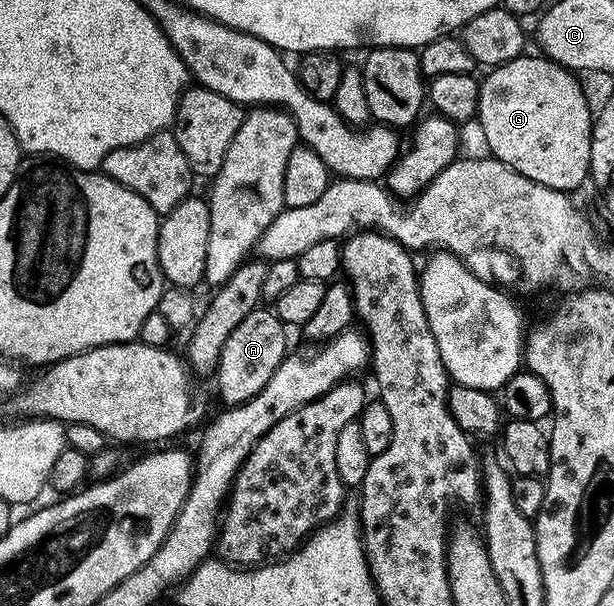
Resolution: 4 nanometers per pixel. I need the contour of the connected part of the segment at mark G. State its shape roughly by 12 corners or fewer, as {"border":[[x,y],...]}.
{"border":[[520,56],[480,79],[492,157],[552,190],[590,177],[578,75]]}

